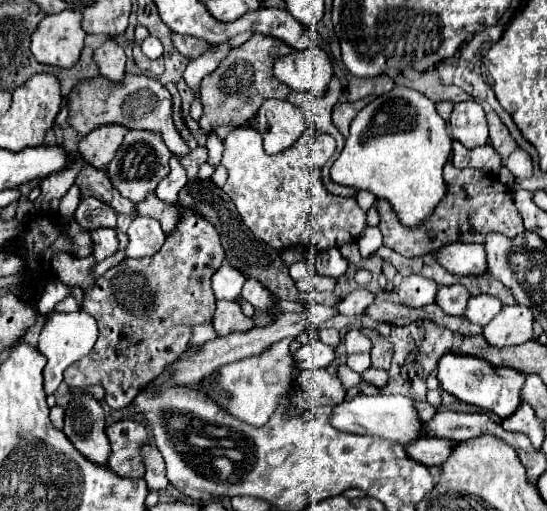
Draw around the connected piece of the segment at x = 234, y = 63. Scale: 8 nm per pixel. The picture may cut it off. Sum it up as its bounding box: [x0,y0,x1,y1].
[199,34,295,132]

